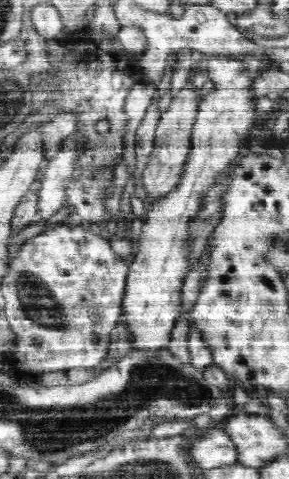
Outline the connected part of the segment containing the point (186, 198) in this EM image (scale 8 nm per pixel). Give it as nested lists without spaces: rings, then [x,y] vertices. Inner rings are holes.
[[[252,56],[209,58],[208,76],[215,82],[215,88],[200,101],[192,134],[194,151],[186,166],[183,182],[164,201],[160,201],[154,211],[147,213],[144,218],[146,225],[138,239],[138,251],[127,263],[120,321],[126,324],[128,342],[132,345],[130,351],[160,352],[166,349],[171,340],[178,319],[178,289],[188,272],[186,250],[182,248],[186,245],[184,237],[187,224],[198,212],[202,191],[221,180],[224,169],[239,155],[245,144],[246,133],[257,115],[252,105],[254,98],[249,95],[249,86],[255,79],[254,75],[263,68],[260,60]]]

